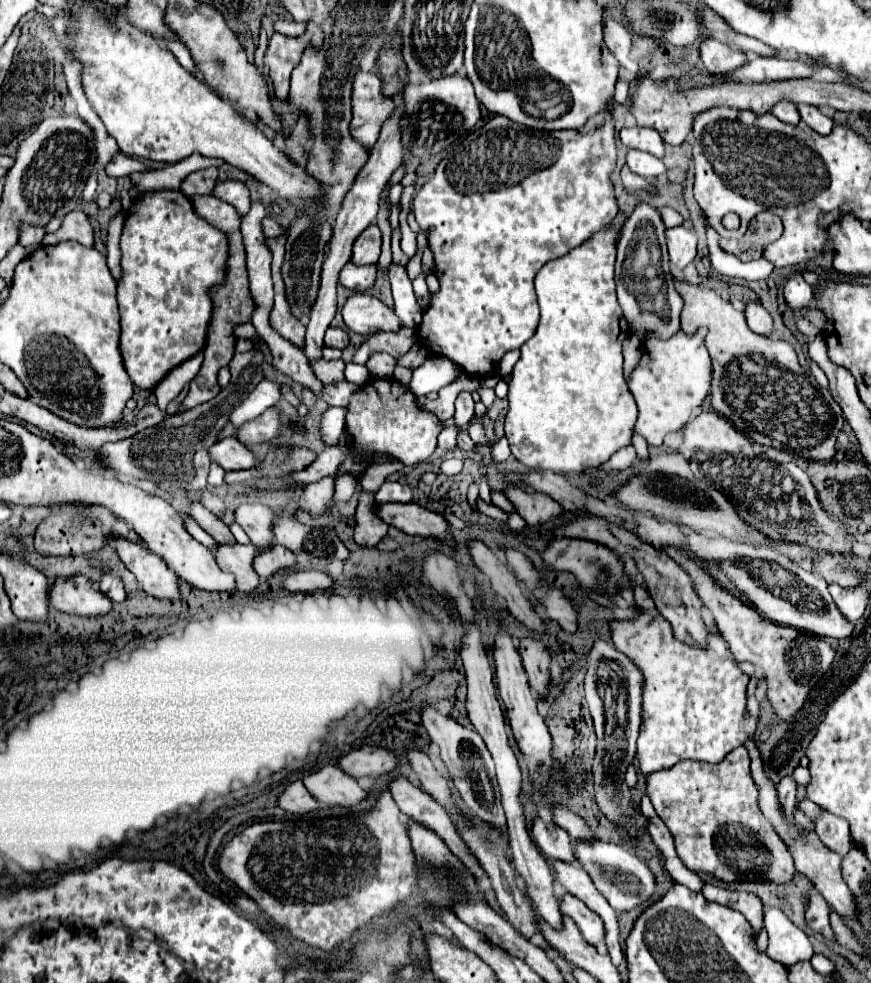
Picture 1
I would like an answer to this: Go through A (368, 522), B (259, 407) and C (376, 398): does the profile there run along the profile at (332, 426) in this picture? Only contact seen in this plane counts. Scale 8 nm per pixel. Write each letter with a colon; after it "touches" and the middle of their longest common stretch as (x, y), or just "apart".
A: apart
B: apart
C: touches (345, 417)

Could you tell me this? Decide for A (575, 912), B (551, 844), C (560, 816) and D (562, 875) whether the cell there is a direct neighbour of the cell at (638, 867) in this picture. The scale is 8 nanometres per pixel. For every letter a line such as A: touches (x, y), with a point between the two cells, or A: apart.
A: apart
B: touches (572, 851)
C: touches (584, 838)
D: touches (595, 886)

